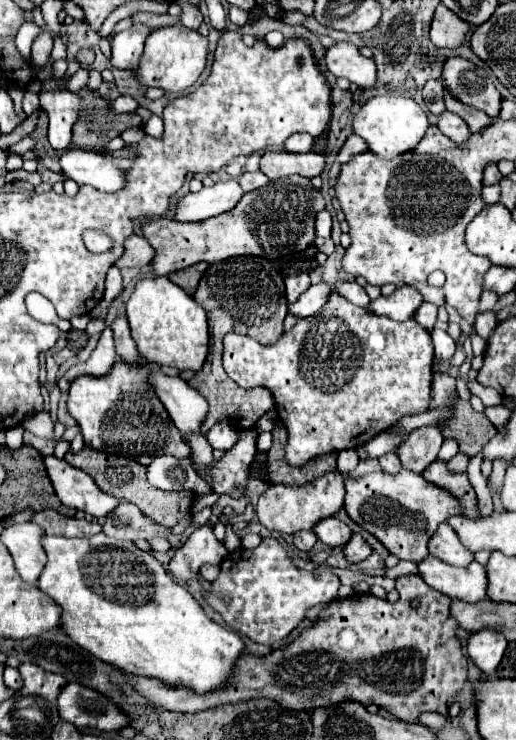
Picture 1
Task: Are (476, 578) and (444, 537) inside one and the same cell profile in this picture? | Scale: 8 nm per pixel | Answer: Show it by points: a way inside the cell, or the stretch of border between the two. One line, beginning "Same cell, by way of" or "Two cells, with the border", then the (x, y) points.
Two cells, with the border (429, 555), (435, 556), (435, 558), (451, 564), (451, 566), (458, 567), (468, 566), (474, 561)

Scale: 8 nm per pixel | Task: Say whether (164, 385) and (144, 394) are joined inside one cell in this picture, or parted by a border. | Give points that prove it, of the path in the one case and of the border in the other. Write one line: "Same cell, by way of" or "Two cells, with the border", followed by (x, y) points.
Two cells, with the border (152, 369), (149, 376), (150, 383), (154, 386), (159, 400), (165, 405), (171, 420), (179, 429), (179, 432), (184, 435)

